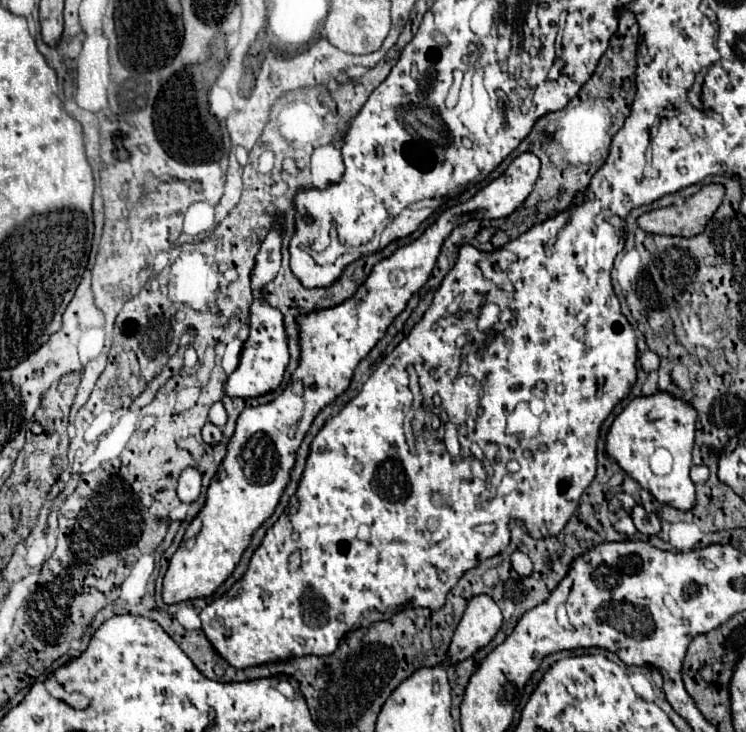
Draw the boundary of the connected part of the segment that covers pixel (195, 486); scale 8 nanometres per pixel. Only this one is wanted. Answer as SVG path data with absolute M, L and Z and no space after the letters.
M186 468L180 474L180 482L178 482L178 498L184 504L192 504L202 492L202 478L194 468Z

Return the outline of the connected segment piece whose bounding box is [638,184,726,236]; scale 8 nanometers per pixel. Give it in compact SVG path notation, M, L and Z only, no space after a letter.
M722 184L702 186L690 200L682 206L668 206L646 212L638 218L638 226L650 234L668 234L668 236L696 236L704 230L708 220L714 216L718 206L724 200Z

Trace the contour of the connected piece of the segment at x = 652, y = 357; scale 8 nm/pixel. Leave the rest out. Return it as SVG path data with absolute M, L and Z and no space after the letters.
M644 350L640 354L640 366L642 368L660 368L660 358L652 350Z

